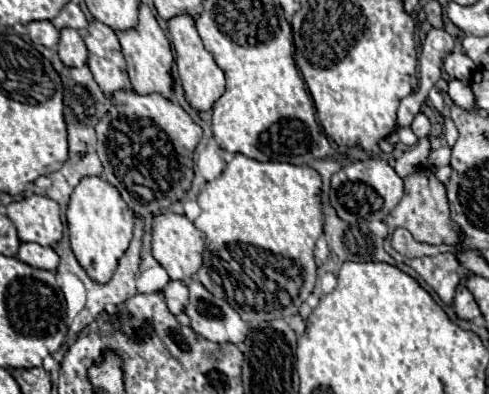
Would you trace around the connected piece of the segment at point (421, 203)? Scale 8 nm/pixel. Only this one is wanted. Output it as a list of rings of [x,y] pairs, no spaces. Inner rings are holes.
[[[423,169],[419,173],[413,173],[405,177],[405,195],[399,201],[399,205],[385,217],[385,223],[389,227],[389,237],[397,227],[407,229],[417,241],[425,243],[445,243],[445,245],[455,245],[457,243],[457,233],[449,215],[449,203],[445,195],[445,187],[435,179],[433,169]]]

